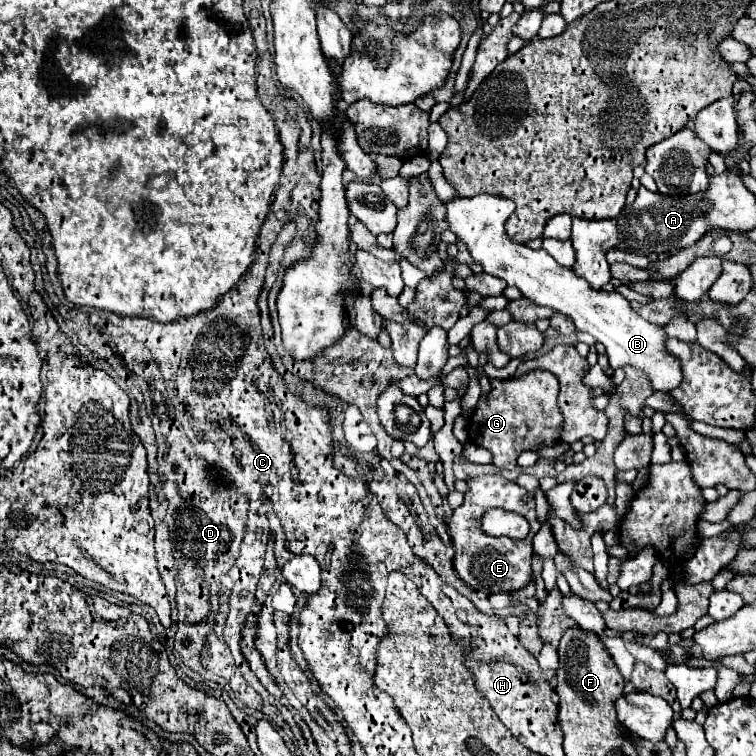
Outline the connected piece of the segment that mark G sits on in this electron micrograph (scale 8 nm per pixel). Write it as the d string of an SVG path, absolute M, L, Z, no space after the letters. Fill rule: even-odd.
M530 371L518 379L491 379L490 383L493 389L488 395L480 396L468 420L468 436L475 445L492 453L492 465L514 469L522 451L535 452L542 445L552 447L560 440L564 418L558 407L559 382L552 373ZM530 401L534 403L530 405Z

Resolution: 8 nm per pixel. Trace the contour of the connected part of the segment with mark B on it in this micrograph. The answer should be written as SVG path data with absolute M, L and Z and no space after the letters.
M476 195L470 199L454 199L446 203L446 219L450 223L450 231L454 231L466 243L472 259L482 263L486 273L518 287L520 293L536 305L544 305L572 317L578 331L594 335L606 347L612 369L624 365L642 369L650 379L654 391L668 393L670 389L678 387L682 371L678 359L666 353L666 331L658 325L648 323L636 311L632 311L624 295L616 291L598 291L586 279L578 277L572 269L558 265L546 251L534 251L508 239L504 221L512 215L512 211L514 201L496 195Z

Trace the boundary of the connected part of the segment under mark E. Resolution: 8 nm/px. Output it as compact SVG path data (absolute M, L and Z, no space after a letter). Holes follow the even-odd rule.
M484 475L476 479L468 479L470 491L464 497L464 503L454 509L454 515L448 523L450 537L456 547L454 555L454 569L458 577L470 585L474 591L486 591L486 593L500 593L500 591L520 591L528 585L532 569L530 569L530 559L532 559L532 537L540 529L540 523L536 519L536 509L534 509L534 495L526 491L524 487L516 485L514 481L508 481L502 475ZM490 507L502 507L508 511L516 511L522 517L528 519L530 523L530 533L526 539L508 539L508 537L490 537L482 531L480 521L484 511Z

